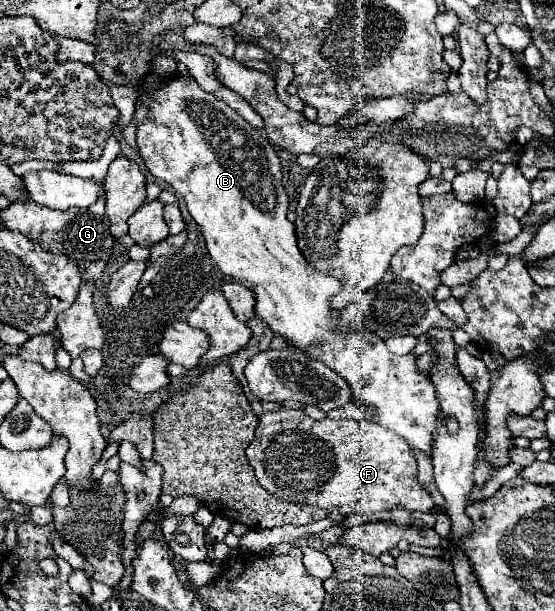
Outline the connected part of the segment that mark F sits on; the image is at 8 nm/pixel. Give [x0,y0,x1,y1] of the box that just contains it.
[246,409,434,517]

